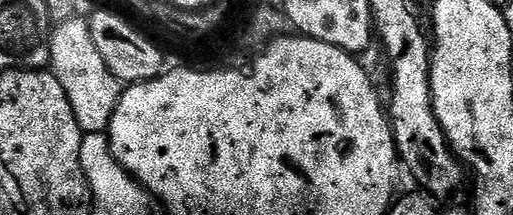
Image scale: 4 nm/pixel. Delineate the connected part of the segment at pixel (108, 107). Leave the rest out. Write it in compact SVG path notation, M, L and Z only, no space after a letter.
M75 16L51 31L50 70L68 94L68 100L72 103L73 113L76 114L77 124L82 132L106 132L124 86L108 70L92 39L90 24L85 17L82 19L82 16Z

